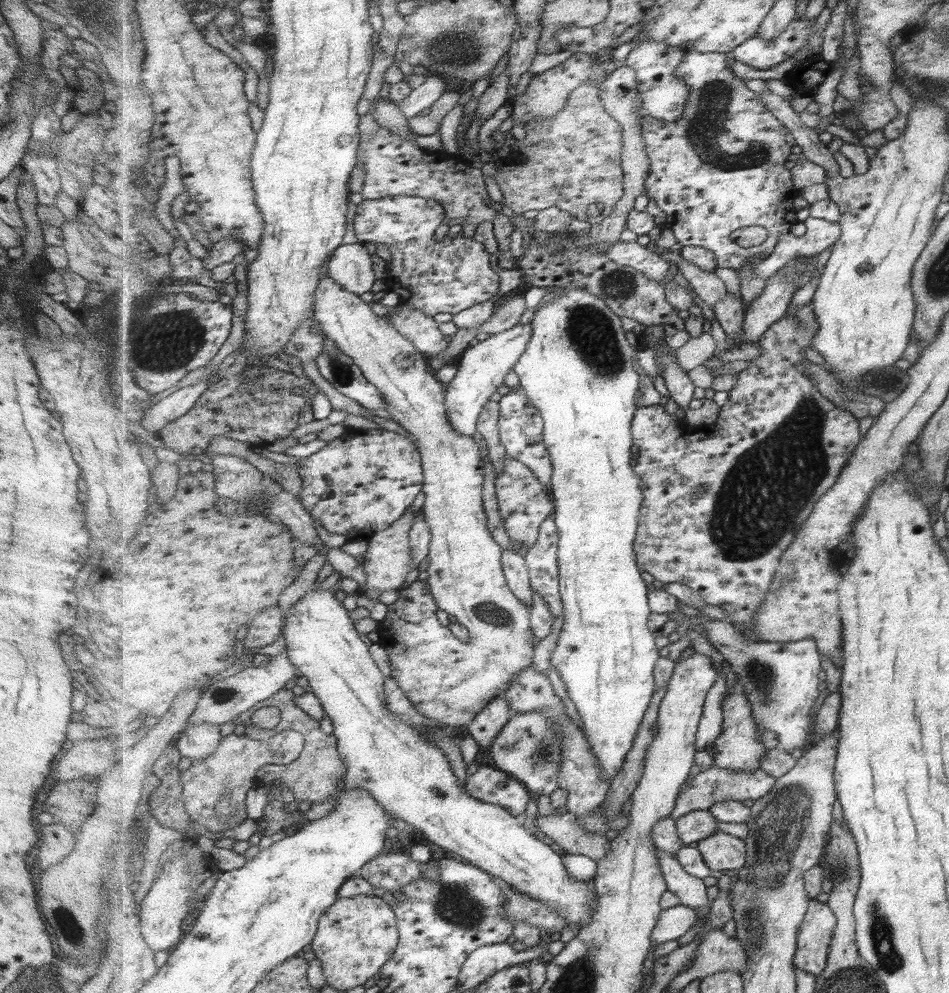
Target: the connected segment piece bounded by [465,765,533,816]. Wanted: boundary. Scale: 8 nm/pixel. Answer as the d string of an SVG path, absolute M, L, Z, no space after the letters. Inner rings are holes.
M481 765L478 770L465 779L465 788L471 796L493 804L503 805L503 808L515 816L523 814L533 794L523 781L503 772L493 766Z

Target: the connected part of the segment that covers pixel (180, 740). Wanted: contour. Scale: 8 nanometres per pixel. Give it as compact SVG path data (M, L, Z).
M187 724L177 738L178 749L182 756L201 760L211 756L219 748L223 737L217 724Z

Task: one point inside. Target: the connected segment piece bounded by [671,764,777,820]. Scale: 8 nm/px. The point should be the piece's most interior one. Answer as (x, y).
(715, 784)

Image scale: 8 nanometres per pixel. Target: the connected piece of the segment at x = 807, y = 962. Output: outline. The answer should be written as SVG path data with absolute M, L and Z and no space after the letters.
M816 899L809 901L794 956L794 964L797 967L817 977L825 970L837 923L837 915L827 902L819 902Z

